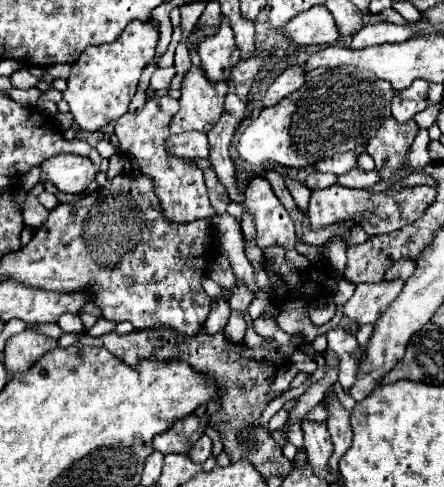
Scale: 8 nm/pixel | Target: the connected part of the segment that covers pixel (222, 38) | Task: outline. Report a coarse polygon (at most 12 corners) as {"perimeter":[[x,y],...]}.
{"perimeter":[[222,16],[216,34],[198,44],[208,78],[228,80],[234,50],[230,20]]}

